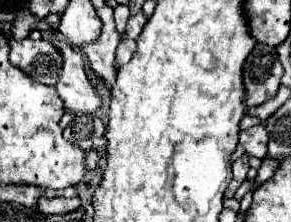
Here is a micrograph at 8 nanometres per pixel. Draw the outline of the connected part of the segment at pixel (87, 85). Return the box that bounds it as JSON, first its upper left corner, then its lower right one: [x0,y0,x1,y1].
[51,40,103,114]

